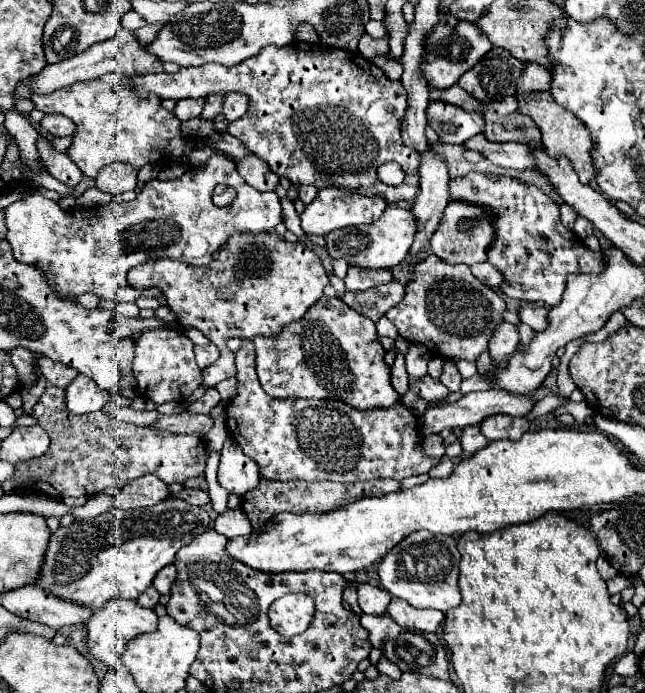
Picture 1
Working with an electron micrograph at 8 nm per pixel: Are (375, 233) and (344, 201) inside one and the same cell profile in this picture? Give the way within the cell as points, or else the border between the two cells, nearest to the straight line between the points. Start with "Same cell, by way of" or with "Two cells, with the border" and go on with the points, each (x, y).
Two cells, with the border (324, 237), (326, 234), (340, 228), (373, 224), (389, 205)

